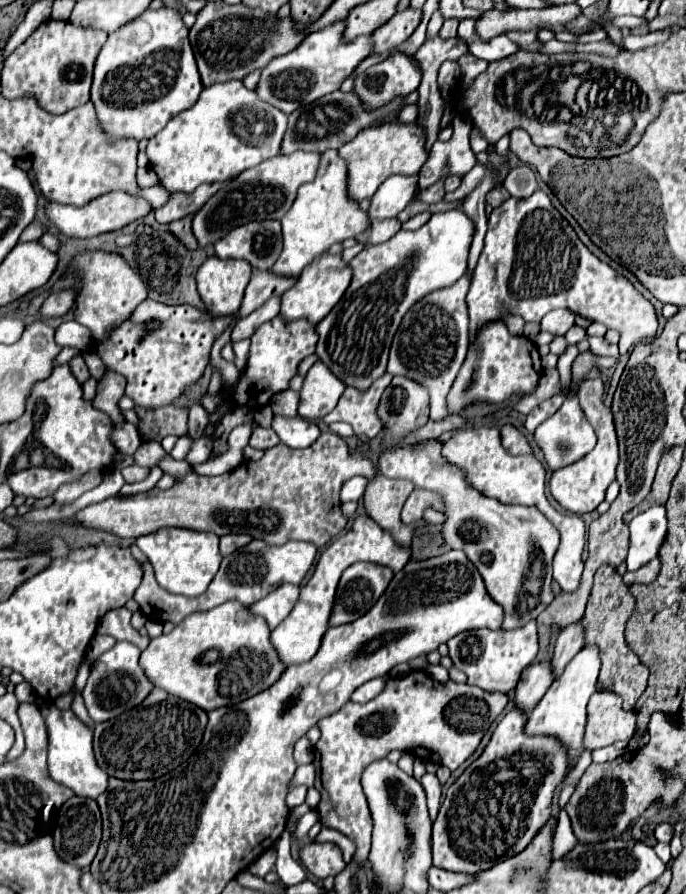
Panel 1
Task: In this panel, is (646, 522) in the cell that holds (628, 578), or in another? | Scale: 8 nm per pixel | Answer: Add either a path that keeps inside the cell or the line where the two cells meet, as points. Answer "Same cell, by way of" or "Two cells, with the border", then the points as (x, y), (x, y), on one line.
Two cells, with the border (628, 571), (633, 572), (640, 568), (643, 568), (646, 564), (649, 564), (653, 559), (656, 559), (658, 557)

